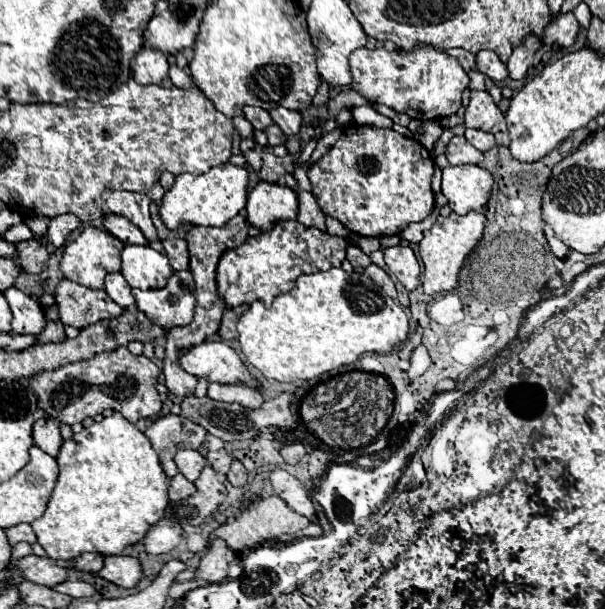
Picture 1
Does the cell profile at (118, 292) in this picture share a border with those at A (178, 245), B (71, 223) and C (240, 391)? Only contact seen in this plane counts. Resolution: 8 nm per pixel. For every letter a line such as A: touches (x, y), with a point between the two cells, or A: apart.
A: apart
B: apart
C: apart

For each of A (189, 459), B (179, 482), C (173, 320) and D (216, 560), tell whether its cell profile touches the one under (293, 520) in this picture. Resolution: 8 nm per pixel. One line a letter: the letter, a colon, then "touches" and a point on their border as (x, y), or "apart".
A: apart
B: apart
C: apart
D: touches (225, 542)

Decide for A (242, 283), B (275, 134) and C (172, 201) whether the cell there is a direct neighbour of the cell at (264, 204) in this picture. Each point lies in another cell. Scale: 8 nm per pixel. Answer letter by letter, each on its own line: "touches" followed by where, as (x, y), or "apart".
A: touches (279, 221)
B: apart
C: touches (246, 201)

